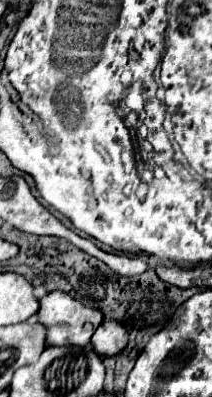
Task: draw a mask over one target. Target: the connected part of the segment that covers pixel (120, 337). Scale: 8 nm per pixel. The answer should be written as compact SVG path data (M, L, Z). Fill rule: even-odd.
M103 320L101 326L95 330L91 344L93 344L93 350L103 358L117 356L127 346L127 332L121 322Z

